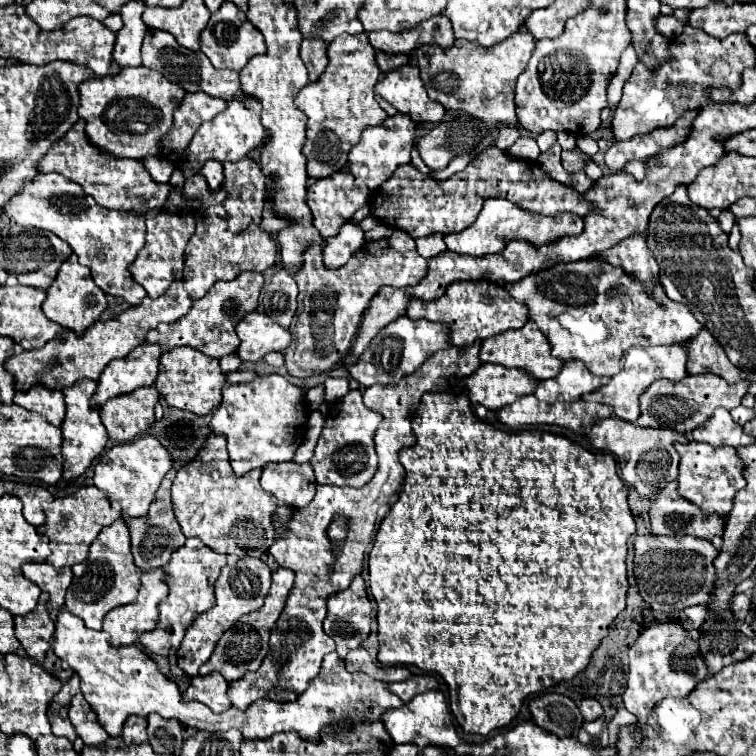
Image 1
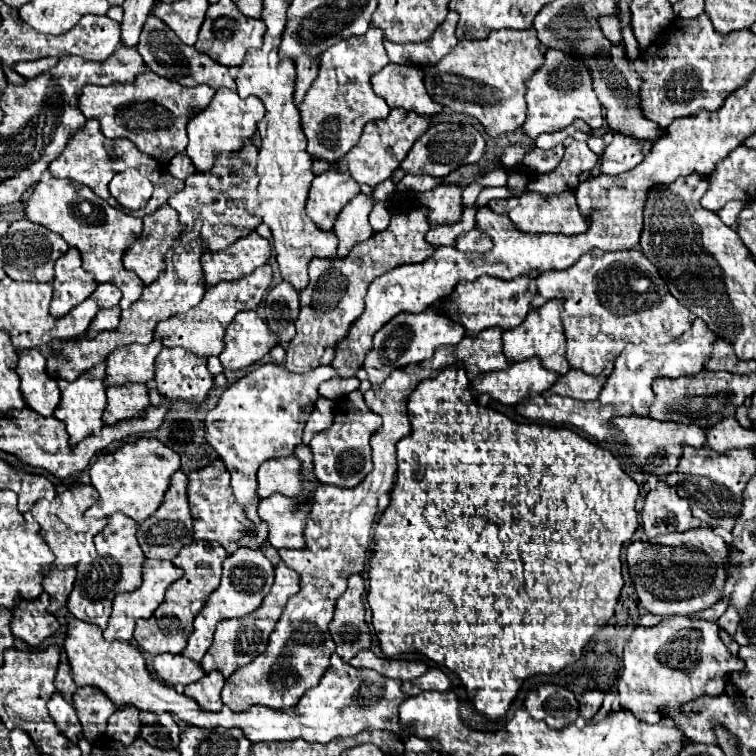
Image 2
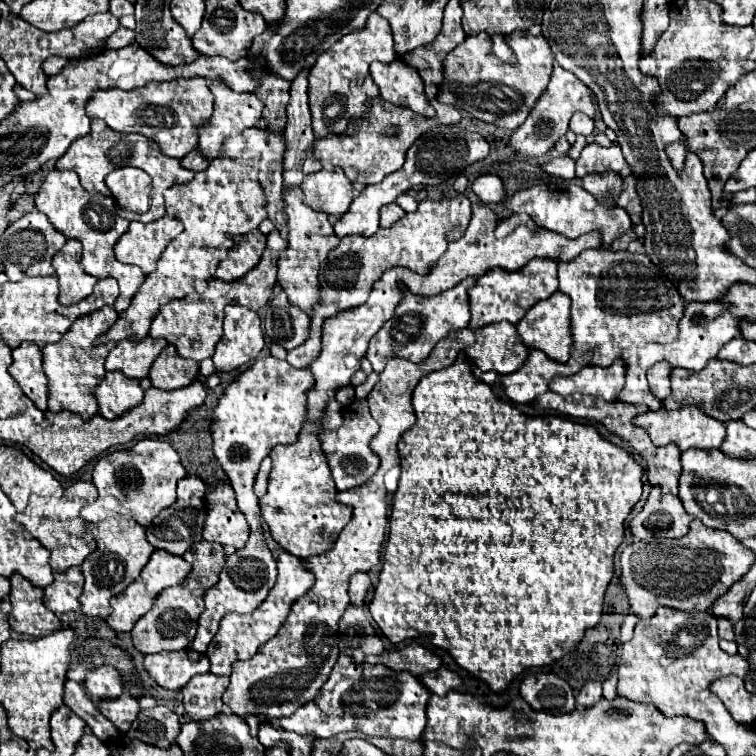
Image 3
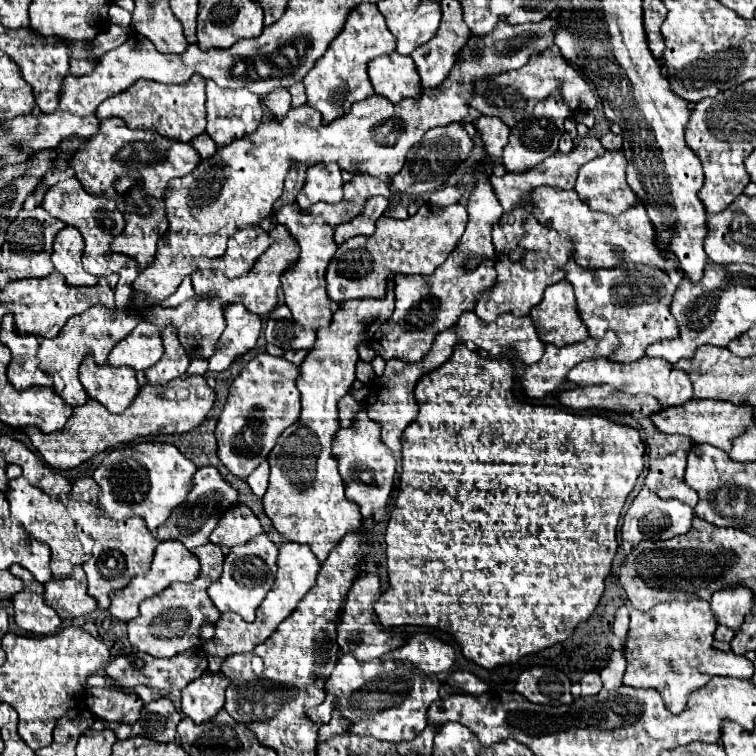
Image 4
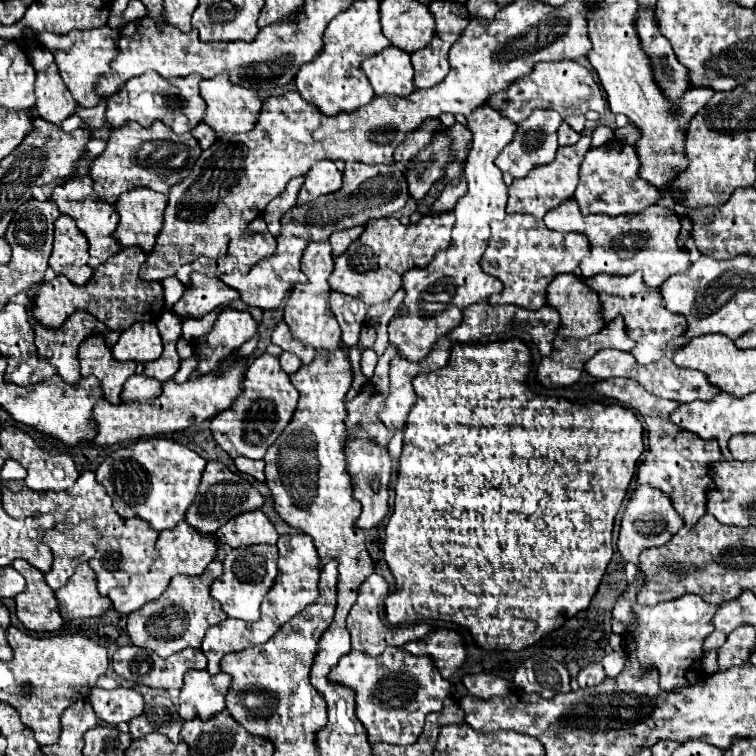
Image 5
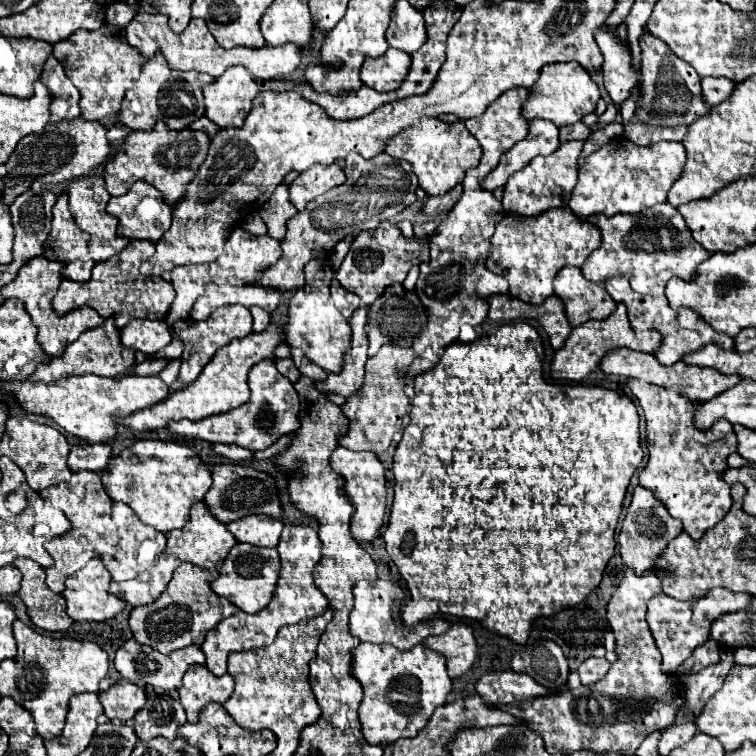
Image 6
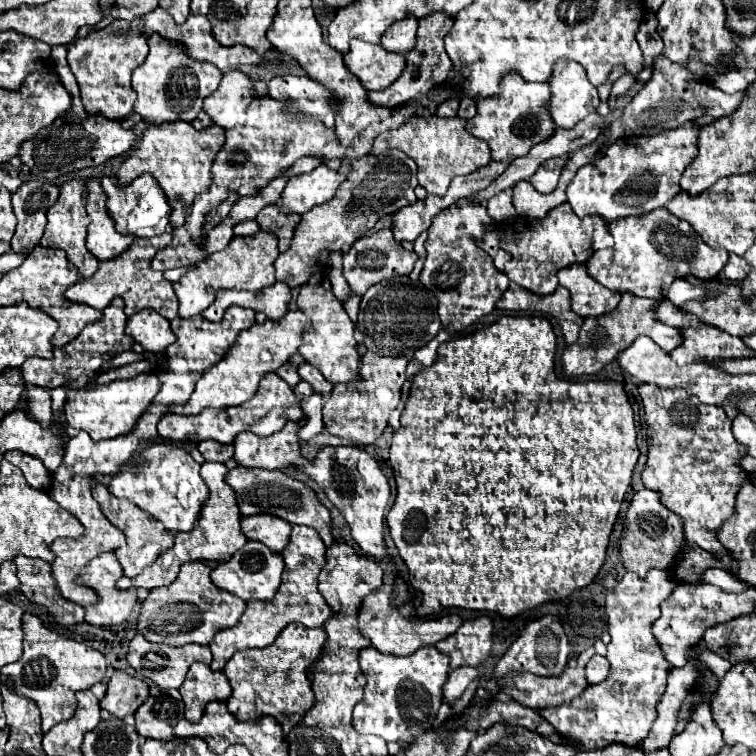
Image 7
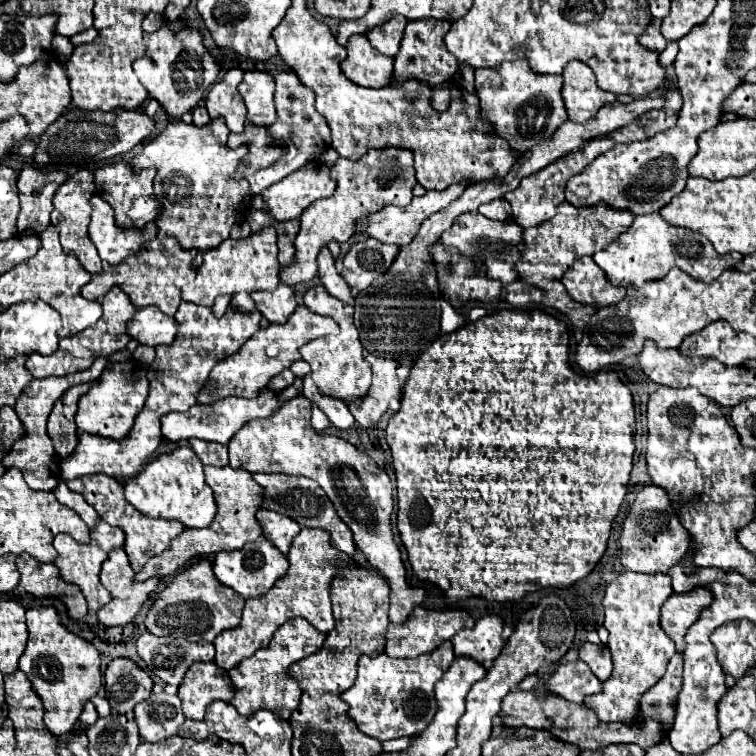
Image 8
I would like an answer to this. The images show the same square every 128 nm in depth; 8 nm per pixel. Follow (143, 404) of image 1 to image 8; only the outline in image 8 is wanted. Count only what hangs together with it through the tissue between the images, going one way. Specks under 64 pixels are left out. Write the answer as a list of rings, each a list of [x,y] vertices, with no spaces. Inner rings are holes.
[[[112,288],[102,300],[102,308],[104,308],[104,314],[96,322],[96,326],[86,328],[84,332],[80,332],[72,338],[62,338],[60,346],[54,354],[50,354],[50,356],[28,354],[28,360],[26,360],[28,372],[32,372],[34,378],[68,376],[68,374],[74,374],[80,370],[88,370],[98,356],[108,356],[108,354],[114,354],[118,350],[124,350],[126,344],[130,342],[130,336],[126,332],[126,322],[136,314],[134,304],[128,300],[128,296],[124,296],[124,292],[120,288]]]

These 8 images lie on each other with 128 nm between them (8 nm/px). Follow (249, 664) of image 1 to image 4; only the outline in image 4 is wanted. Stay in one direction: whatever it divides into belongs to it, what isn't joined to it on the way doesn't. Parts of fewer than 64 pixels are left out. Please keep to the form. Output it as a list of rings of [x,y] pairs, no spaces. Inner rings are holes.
[[[294,542],[282,544],[280,554],[278,554],[278,574],[276,574],[274,586],[268,592],[268,596],[264,598],[264,602],[260,604],[260,608],[256,610],[256,620],[254,622],[244,622],[236,614],[222,614],[220,620],[216,622],[216,636],[202,646],[206,656],[208,656],[208,662],[210,662],[208,670],[218,674],[220,664],[228,656],[238,654],[238,652],[252,652],[258,644],[266,642],[270,638],[270,634],[278,628],[278,624],[292,614],[296,604],[316,584],[318,570],[320,570],[320,562],[316,560],[316,556],[312,554],[312,550],[308,546],[300,546],[300,544],[294,544]]]

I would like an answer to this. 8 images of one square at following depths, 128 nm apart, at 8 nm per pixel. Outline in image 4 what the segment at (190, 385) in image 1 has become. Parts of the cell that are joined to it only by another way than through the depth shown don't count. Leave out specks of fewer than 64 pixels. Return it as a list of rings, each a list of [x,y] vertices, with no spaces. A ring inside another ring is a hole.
[[[172,328],[162,330],[162,340],[164,340],[164,356],[160,358],[160,364],[152,366],[146,372],[146,378],[150,384],[166,384],[182,374],[186,374],[190,358],[186,356],[182,344],[178,342],[178,336]]]

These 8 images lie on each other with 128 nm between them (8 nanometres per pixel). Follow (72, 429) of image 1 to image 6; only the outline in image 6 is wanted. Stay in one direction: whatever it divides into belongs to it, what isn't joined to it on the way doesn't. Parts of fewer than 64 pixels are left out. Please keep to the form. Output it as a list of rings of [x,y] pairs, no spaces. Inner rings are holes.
[[[38,256],[38,258],[30,260],[8,286],[4,286],[4,298],[18,298],[18,300],[24,302],[26,312],[30,314],[32,322],[38,328],[38,344],[40,344],[40,348],[44,348],[44,352],[48,356],[60,356],[64,352],[64,348],[68,344],[72,344],[82,332],[98,328],[104,322],[98,316],[98,312],[92,310],[92,308],[78,308],[78,310],[68,312],[66,316],[58,316],[52,310],[50,302],[52,302],[52,298],[54,298],[54,294],[58,290],[60,280],[62,280],[62,272],[60,272],[62,268],[64,268],[64,264],[50,262],[44,256]]]

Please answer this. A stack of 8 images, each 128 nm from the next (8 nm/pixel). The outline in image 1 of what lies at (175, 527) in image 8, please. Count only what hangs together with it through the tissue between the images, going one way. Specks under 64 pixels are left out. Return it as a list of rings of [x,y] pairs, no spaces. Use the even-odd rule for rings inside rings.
[[[116,520],[112,526],[102,528],[96,540],[90,546],[90,556],[86,562],[72,566],[74,578],[66,594],[66,608],[80,616],[86,627],[101,630],[102,618],[116,606],[136,602],[138,588],[140,588],[140,572],[132,562],[130,552],[130,536],[124,520]],[[86,584],[98,584],[100,588],[88,588]]]

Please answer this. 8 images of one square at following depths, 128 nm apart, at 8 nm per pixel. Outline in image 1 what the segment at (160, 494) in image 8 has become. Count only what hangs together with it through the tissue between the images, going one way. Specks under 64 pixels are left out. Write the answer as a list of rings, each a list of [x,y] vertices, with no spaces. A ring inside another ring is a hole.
[[[144,436],[132,442],[114,444],[106,454],[102,454],[94,468],[94,484],[96,488],[106,490],[108,498],[122,506],[124,520],[130,520],[148,514],[150,502],[154,500],[156,490],[160,488],[160,480],[170,468],[172,468],[170,452],[154,436]]]

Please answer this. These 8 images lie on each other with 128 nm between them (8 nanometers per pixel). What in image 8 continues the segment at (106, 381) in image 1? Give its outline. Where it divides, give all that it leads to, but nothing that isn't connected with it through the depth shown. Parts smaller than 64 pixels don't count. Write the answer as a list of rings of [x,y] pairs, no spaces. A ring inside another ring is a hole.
[[[152,306],[140,308],[128,322],[128,334],[146,346],[172,344],[172,340],[176,338],[176,330],[176,320]]]

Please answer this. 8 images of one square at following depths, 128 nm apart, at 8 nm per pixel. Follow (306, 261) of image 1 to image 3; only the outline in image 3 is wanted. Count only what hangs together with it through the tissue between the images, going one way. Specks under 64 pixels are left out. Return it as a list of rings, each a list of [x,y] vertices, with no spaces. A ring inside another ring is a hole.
[[[454,196],[444,200],[420,200],[418,210],[404,214],[398,222],[390,228],[380,228],[374,236],[348,236],[342,238],[338,248],[334,248],[328,258],[320,266],[320,300],[316,308],[312,308],[310,316],[310,336],[304,344],[288,352],[288,364],[292,368],[308,368],[312,360],[320,354],[320,338],[322,338],[322,324],[326,318],[336,316],[342,310],[356,308],[368,300],[372,284],[394,266],[406,266],[412,272],[426,274],[428,266],[434,264],[448,248],[444,238],[446,230],[450,228],[468,228],[470,220],[470,200],[466,196]]]

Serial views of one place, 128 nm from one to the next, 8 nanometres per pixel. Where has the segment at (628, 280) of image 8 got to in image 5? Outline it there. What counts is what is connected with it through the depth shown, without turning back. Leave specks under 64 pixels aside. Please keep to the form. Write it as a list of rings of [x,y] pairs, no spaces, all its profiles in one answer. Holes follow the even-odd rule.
[[[564,200],[564,204],[548,210],[544,216],[544,224],[558,232],[582,232],[586,234],[590,242],[590,254],[580,262],[582,276],[590,278],[598,272],[612,274],[612,250],[616,248],[622,252],[624,260],[630,260],[634,266],[618,266],[619,253],[613,257],[613,270],[615,275],[628,275],[636,271],[644,272],[644,282],[652,288],[660,286],[668,276],[678,274],[690,266],[690,254],[688,250],[678,248],[678,232],[680,232],[680,220],[670,214],[664,214],[664,208],[652,206],[642,214],[626,214],[626,216],[582,216],[580,208],[576,208],[576,200]]]

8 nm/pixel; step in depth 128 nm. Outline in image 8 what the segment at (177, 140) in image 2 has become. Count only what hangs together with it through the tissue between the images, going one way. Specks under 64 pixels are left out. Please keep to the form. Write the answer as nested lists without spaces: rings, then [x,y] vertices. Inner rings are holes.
[[[162,26],[152,34],[144,34],[144,42],[146,54],[136,60],[134,72],[140,84],[144,84],[148,98],[156,100],[170,118],[178,120],[182,114],[192,112],[198,106],[208,88],[218,80],[220,66],[202,44],[202,34],[198,30],[186,28],[170,32],[168,26]]]

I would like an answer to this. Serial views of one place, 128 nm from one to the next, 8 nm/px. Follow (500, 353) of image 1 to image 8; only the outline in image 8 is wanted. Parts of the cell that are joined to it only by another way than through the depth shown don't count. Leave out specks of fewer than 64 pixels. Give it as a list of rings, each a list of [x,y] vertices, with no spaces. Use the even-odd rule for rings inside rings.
[[[588,256],[576,260],[572,268],[568,268],[562,276],[562,284],[576,302],[594,308],[618,304],[626,296],[626,288],[612,286],[604,272]]]

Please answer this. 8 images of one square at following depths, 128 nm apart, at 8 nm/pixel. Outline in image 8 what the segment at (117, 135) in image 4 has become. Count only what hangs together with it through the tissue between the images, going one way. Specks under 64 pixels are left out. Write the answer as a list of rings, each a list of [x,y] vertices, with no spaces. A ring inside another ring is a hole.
[[[223,119],[213,120],[206,126],[174,120],[148,144],[144,144],[130,162],[134,172],[148,166],[156,168],[154,190],[156,198],[164,206],[164,212],[156,224],[162,234],[174,236],[184,250],[198,248],[192,263],[195,268],[202,263],[204,252],[224,242],[230,236],[230,228],[236,222],[242,222],[250,212],[252,192],[248,182],[234,178],[234,172],[242,156],[246,156],[248,146],[234,150],[228,148],[229,134]]]

